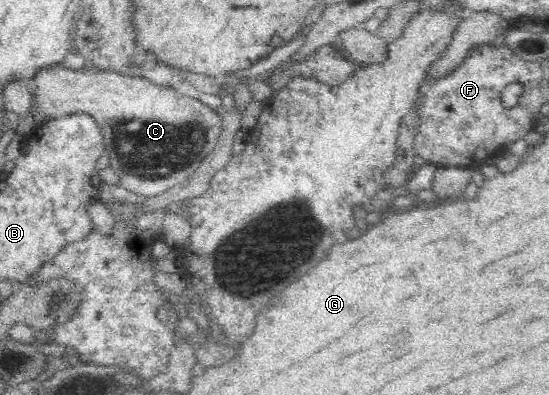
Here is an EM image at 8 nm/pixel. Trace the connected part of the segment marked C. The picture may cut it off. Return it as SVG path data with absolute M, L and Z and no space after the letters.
M63 63L43 68L32 78L36 84L36 96L31 110L35 119L53 119L71 113L87 113L98 122L104 136L109 167L120 178L119 185L133 194L152 197L173 186L181 185L199 168L200 162L217 146L222 135L222 118L219 111L204 105L200 99L189 96L185 90L175 91L171 86L162 87L133 74L114 71L90 72L86 67L71 70Z

